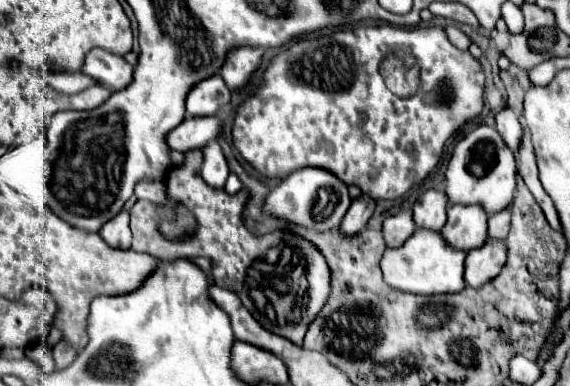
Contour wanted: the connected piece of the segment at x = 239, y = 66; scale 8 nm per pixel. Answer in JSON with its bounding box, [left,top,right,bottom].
[218,46,262,90]

